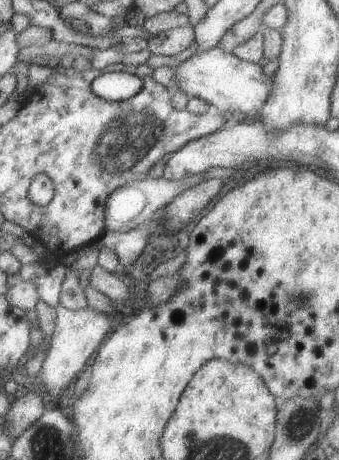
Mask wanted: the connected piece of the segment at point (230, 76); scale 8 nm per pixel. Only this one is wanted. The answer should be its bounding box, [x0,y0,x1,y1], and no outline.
[173,46,274,118]

